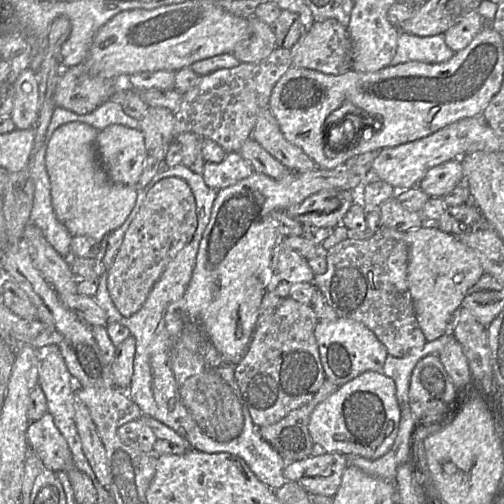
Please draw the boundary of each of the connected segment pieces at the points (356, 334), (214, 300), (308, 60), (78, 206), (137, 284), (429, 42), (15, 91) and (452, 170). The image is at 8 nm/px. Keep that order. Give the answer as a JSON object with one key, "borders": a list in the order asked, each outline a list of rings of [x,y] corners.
{"borders":[[[[345,318],[319,321],[314,334],[325,376],[339,387],[366,371],[382,373],[388,355],[386,347],[362,323]]],[[[339,166],[334,169],[317,168],[313,171],[307,171],[307,172],[290,171],[285,177],[283,177],[280,180],[275,180],[267,175],[253,172],[249,177],[239,181],[235,185],[218,190],[216,199],[212,207],[209,223],[200,241],[200,246],[196,258],[196,265],[193,269],[191,280],[188,284],[188,287],[184,295],[184,314],[185,314],[185,318],[187,318],[190,322],[198,321],[205,325],[206,330],[208,332],[208,340],[211,342],[211,344],[215,347],[215,349],[218,351],[218,353],[224,358],[224,360],[227,363],[236,366],[242,360],[242,358],[244,357],[244,355],[248,350],[254,331],[257,327],[261,302],[263,296],[267,292],[267,286],[271,279],[270,264],[272,260],[273,250],[276,244],[281,240],[281,238],[283,238],[276,227],[276,222],[272,220],[271,217],[272,213],[275,211],[285,211],[286,209],[292,206],[301,204],[309,196],[317,192],[320,192],[322,190],[331,189],[331,188],[357,191],[358,200],[359,200],[359,189],[362,188],[363,184],[364,185],[368,184],[374,178],[375,177],[373,177],[371,174],[371,169],[367,174],[365,174],[365,176],[360,176],[349,171],[345,166]]],[[[335,19],[314,22],[306,34],[301,34],[290,49],[292,67],[307,68],[327,75],[341,75],[352,69],[352,42],[346,26]]],[[[70,122],[53,134],[46,153],[46,169],[51,183],[51,199],[58,220],[72,237],[101,239],[119,228],[133,210],[136,187],[113,183],[100,165],[95,149],[98,130],[81,123]]],[[[164,178],[149,190],[108,275],[109,296],[122,316],[131,317],[140,310],[168,264],[192,241],[197,224],[195,198],[183,179]]],[[[399,32],[396,53],[390,66],[406,62],[443,63],[454,53],[447,46],[444,34],[416,36]]],[[[30,68],[21,72],[10,88],[13,98],[11,119],[17,129],[34,128],[39,110],[37,74]]],[[[460,158],[442,163],[431,168],[418,187],[430,198],[443,197],[464,180]]]]}

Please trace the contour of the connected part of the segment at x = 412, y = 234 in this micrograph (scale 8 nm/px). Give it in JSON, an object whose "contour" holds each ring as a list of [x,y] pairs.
{"contour":[[[425,224],[420,228],[406,232],[405,241],[408,248],[407,281],[409,292],[418,325],[426,341],[436,340],[447,331],[452,331],[453,334],[453,326],[449,326],[451,314],[461,307],[467,291],[485,274],[476,253],[454,235],[439,230],[435,224]]]}

